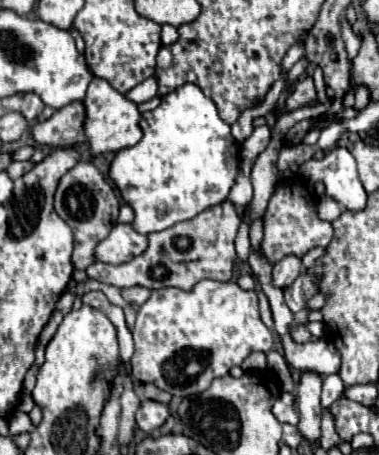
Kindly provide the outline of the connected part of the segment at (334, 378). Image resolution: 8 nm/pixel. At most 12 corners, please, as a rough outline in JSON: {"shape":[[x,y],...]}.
{"shape":[[338,373],[322,383],[322,405],[330,407],[344,393]]}

